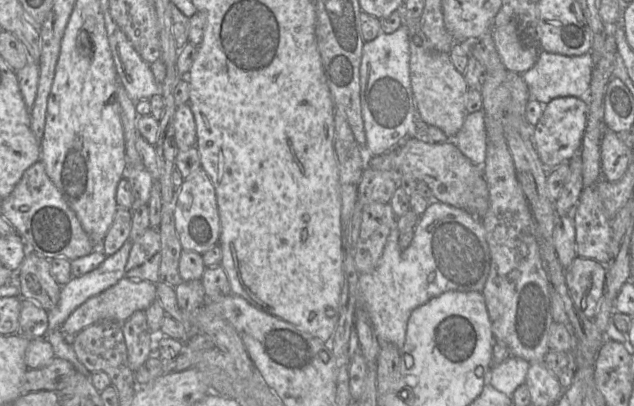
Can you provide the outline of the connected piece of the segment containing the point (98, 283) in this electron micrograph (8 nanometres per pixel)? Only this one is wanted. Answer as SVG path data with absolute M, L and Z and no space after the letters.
M128 239L116 253L106 256L104 261L93 271L78 277L71 276L71 279L61 286L60 297L56 306L52 310L48 311L48 328L44 338L52 345L55 357L69 361L75 367L76 371L88 377L91 376L91 373L78 360L71 345L70 337L65 337L62 333L62 326L71 313L87 299L94 297L114 286L125 276L125 266L128 261L133 242L134 241L130 241Z

